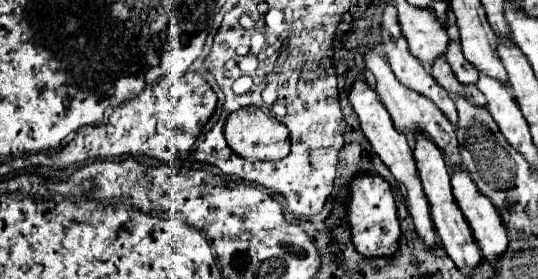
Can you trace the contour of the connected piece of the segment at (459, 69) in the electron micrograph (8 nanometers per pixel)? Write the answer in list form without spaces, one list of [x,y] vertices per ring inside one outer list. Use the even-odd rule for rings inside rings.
[[[448,19],[446,31],[450,35],[450,41],[448,41],[448,53],[444,53],[444,57],[450,63],[454,75],[458,77],[460,83],[476,83],[478,81],[478,69],[474,65],[468,65],[468,61],[460,53],[460,37],[458,37],[458,29],[456,29],[454,19]]]

